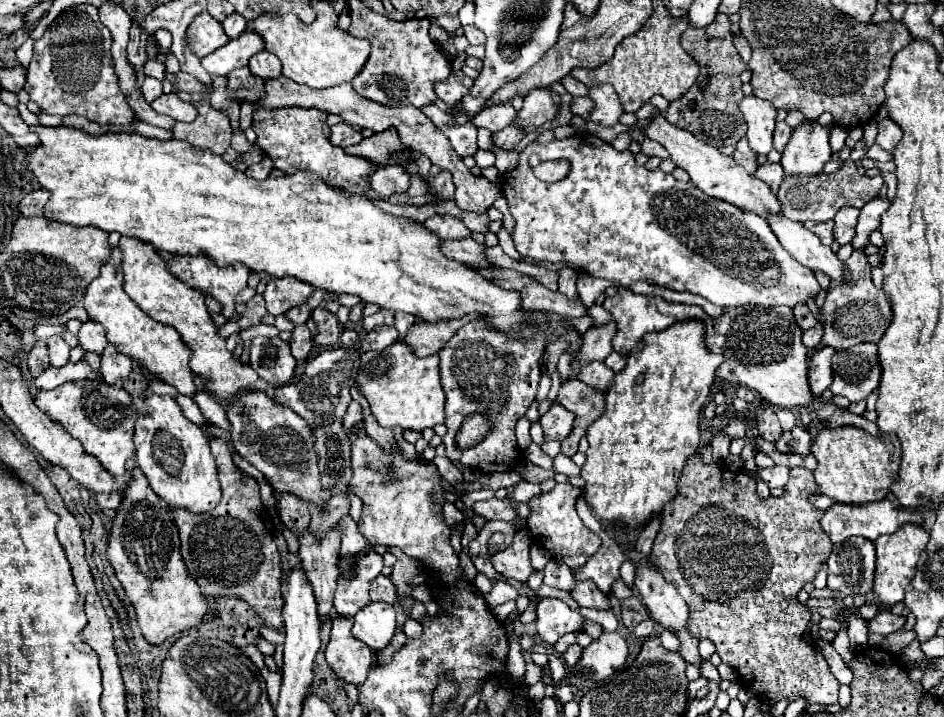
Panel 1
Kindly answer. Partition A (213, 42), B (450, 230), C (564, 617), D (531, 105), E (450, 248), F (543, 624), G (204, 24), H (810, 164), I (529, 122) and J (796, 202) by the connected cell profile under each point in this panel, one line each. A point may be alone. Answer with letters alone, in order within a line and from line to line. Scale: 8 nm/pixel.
A G
B
C F
D I
E
H
J

